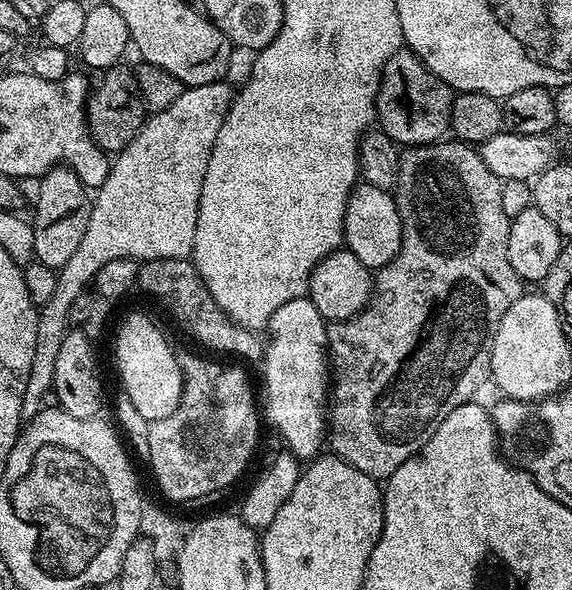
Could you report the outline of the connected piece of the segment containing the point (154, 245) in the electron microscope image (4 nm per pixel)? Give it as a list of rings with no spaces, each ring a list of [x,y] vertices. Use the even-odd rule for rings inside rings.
[[[227,81],[188,87],[183,90],[181,97],[177,97],[177,101],[173,101],[173,105],[169,105],[169,109],[148,114],[137,137],[133,137],[126,149],[114,156],[109,177],[105,177],[103,184],[94,192],[85,237],[81,237],[73,257],[69,257],[69,261],[58,268],[55,288],[38,308],[37,346],[33,352],[33,365],[29,369],[29,385],[25,385],[25,397],[21,401],[21,417],[24,421],[37,417],[37,413],[43,410],[41,395],[53,387],[57,353],[61,349],[61,341],[65,341],[72,326],[69,309],[73,309],[73,301],[92,286],[101,265],[109,265],[109,261],[118,259],[186,259],[194,252],[201,185],[205,181],[205,169],[209,165],[217,133],[221,133],[221,121],[225,121],[232,98],[233,87]]]

